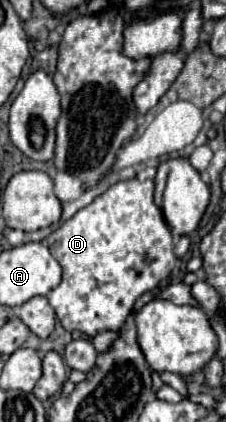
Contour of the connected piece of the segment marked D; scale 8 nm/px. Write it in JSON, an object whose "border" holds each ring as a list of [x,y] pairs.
{"border":[[[121,181],[109,187],[103,195],[99,195],[91,205],[77,211],[71,219],[67,219],[57,231],[53,231],[49,237],[49,251],[57,259],[57,263],[63,269],[63,281],[47,295],[51,307],[57,313],[59,323],[67,331],[81,331],[89,337],[101,333],[101,331],[117,331],[123,323],[129,311],[133,309],[135,301],[147,293],[159,287],[161,281],[165,281],[175,267],[175,253],[173,253],[173,235],[169,225],[165,223],[165,217],[161,215],[161,209],[153,203],[153,181]]]}

